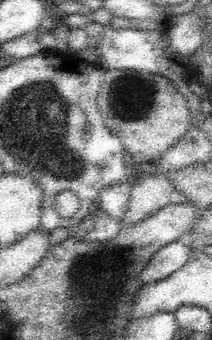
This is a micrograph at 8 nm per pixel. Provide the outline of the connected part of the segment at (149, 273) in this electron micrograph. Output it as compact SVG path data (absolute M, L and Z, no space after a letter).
M183 240L170 242L160 248L147 261L145 270L141 271L141 282L151 284L167 278L176 270L187 264L189 258L189 244L183 244Z

